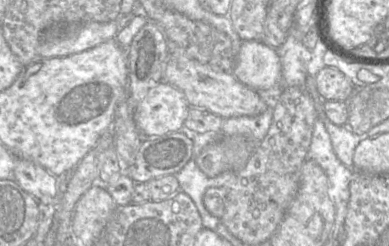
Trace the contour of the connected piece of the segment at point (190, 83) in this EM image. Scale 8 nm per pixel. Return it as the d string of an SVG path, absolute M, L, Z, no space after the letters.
M171 56L166 63L163 81L179 89L191 107L210 111L223 119L238 116L257 116L263 113L268 103L259 92L239 81L232 71L213 69L186 56Z

